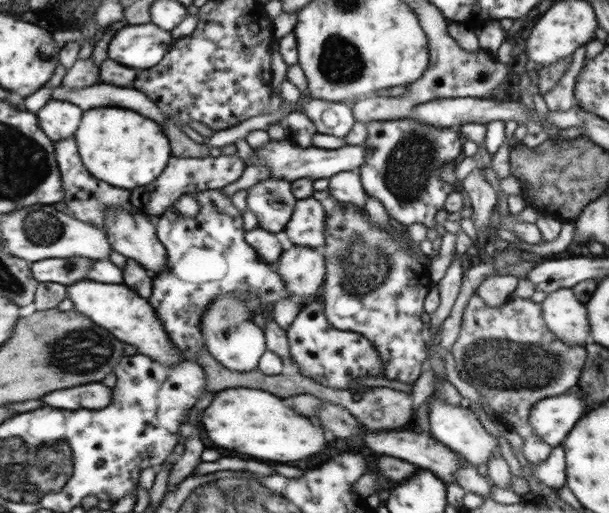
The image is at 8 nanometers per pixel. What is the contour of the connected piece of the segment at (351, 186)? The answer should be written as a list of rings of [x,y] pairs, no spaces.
[[[358,169],[340,171],[338,174],[328,179],[329,187],[327,190],[331,199],[340,203],[348,203],[357,207],[364,207],[367,192],[361,183],[361,174]]]

